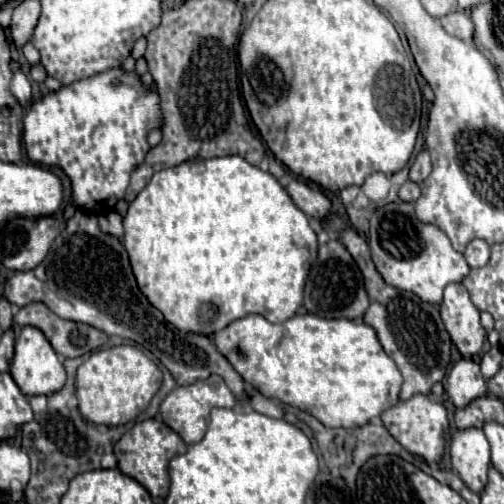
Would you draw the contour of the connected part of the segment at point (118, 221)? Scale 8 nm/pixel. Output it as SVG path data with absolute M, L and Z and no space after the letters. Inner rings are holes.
M109 212L109 214L103 214L99 218L99 226L103 228L103 232L107 234L113 234L113 236L123 236L123 218L119 212Z

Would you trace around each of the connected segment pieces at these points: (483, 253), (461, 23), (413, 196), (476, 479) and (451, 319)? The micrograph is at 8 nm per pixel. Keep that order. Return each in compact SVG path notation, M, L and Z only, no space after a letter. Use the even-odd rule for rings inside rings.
M473 240L469 242L467 250L465 250L465 258L467 258L467 264L471 268L477 268L477 266L485 266L489 262L489 244L483 242L483 240Z
M453 12L449 16L443 16L441 24L449 34L453 34L465 42L473 42L473 22L469 20L469 16L465 12Z
M405 182L403 186L401 186L401 190L399 190L399 198L401 200L405 200L405 202L415 202L417 198L421 196L421 190L419 190L419 186L415 184L415 182Z
M479 428L455 432L451 440L451 464L471 492L483 492L491 464L489 442Z
M449 284L441 302L441 320L461 356L475 356L485 342L485 328L479 322L479 310L473 306L463 284Z

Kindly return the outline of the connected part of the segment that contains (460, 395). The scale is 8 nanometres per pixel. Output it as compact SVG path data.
M461 358L453 364L447 378L447 394L455 408L465 408L469 400L481 398L485 394L485 380L475 360Z

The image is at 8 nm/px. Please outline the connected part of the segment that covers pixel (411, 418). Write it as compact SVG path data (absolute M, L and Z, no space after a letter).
M415 394L413 398L399 402L393 408L385 410L381 414L381 420L383 420L385 428L389 430L389 434L403 448L407 448L411 454L417 454L417 456L425 458L427 462L439 462L443 458L443 452L445 452L446 431L449 428L447 415L447 410L445 410L443 404L431 402L423 394Z

